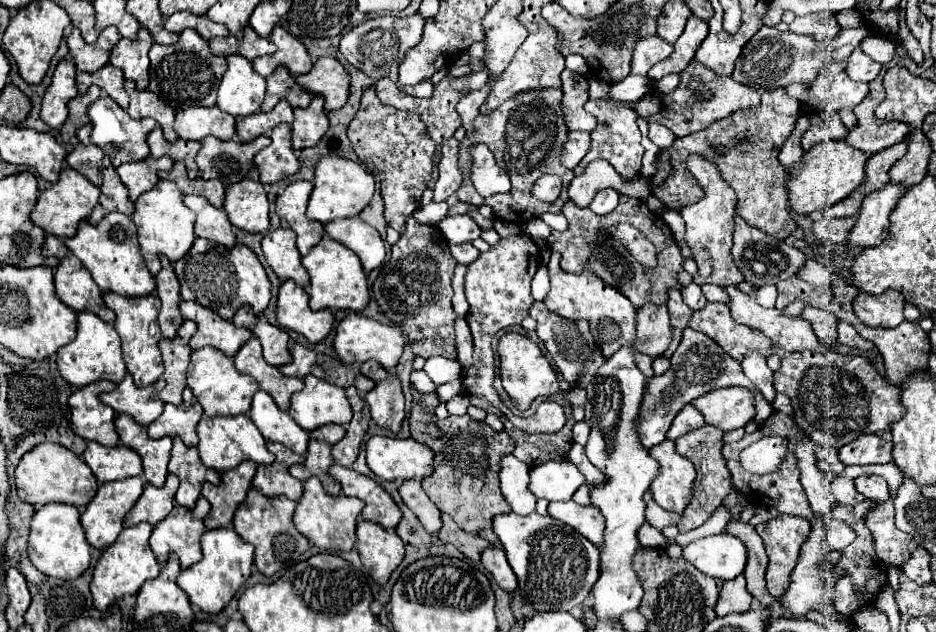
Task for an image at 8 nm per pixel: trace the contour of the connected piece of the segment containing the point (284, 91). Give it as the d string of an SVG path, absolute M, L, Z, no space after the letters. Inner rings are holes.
M281 65L275 69L275 73L267 79L267 95L261 105L261 111L271 111L281 99L287 99L291 107L307 107L311 103L311 93L301 89L293 75Z

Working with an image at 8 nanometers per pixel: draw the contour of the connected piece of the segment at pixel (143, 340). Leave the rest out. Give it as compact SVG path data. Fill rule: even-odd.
M103 293L105 305L115 311L115 331L121 337L121 347L123 347L123 359L127 365L127 371L133 375L137 387L153 385L161 375L163 375L163 361L159 353L159 339L161 331L157 325L157 313L161 309L159 297L155 293L145 295L145 297L123 297L117 293Z

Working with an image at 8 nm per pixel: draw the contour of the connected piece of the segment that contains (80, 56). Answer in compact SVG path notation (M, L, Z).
M109 27L103 33L99 33L97 43L93 43L93 45L85 43L77 29L73 29L71 35L67 37L69 51L71 51L71 57L73 57L75 65L77 65L77 71L87 71L87 73L93 73L93 71L101 69L109 61L111 49L113 49L113 45L117 41L119 41L117 27L115 29Z

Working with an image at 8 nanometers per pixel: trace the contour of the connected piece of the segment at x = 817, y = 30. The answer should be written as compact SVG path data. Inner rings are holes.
M809 13L803 17L795 17L793 27L789 27L795 33L809 33L819 41L829 41L837 35L841 29L833 13Z

